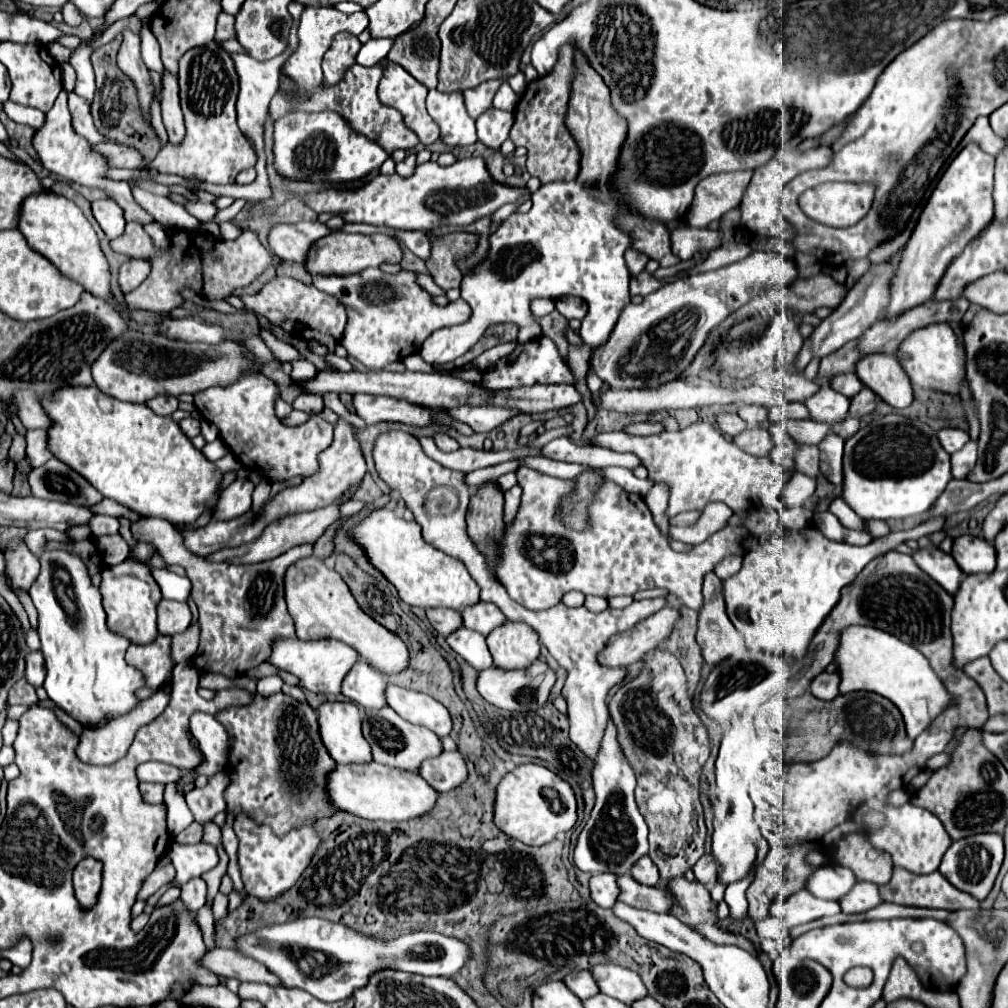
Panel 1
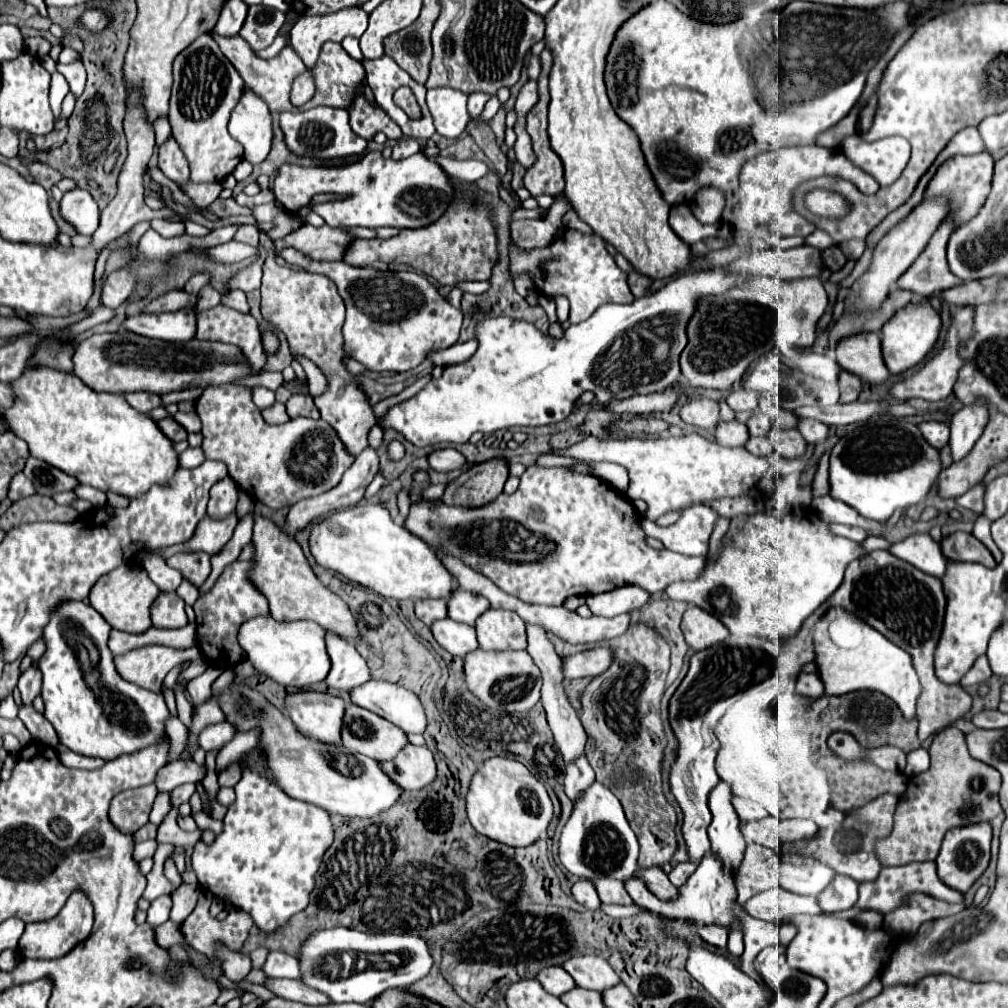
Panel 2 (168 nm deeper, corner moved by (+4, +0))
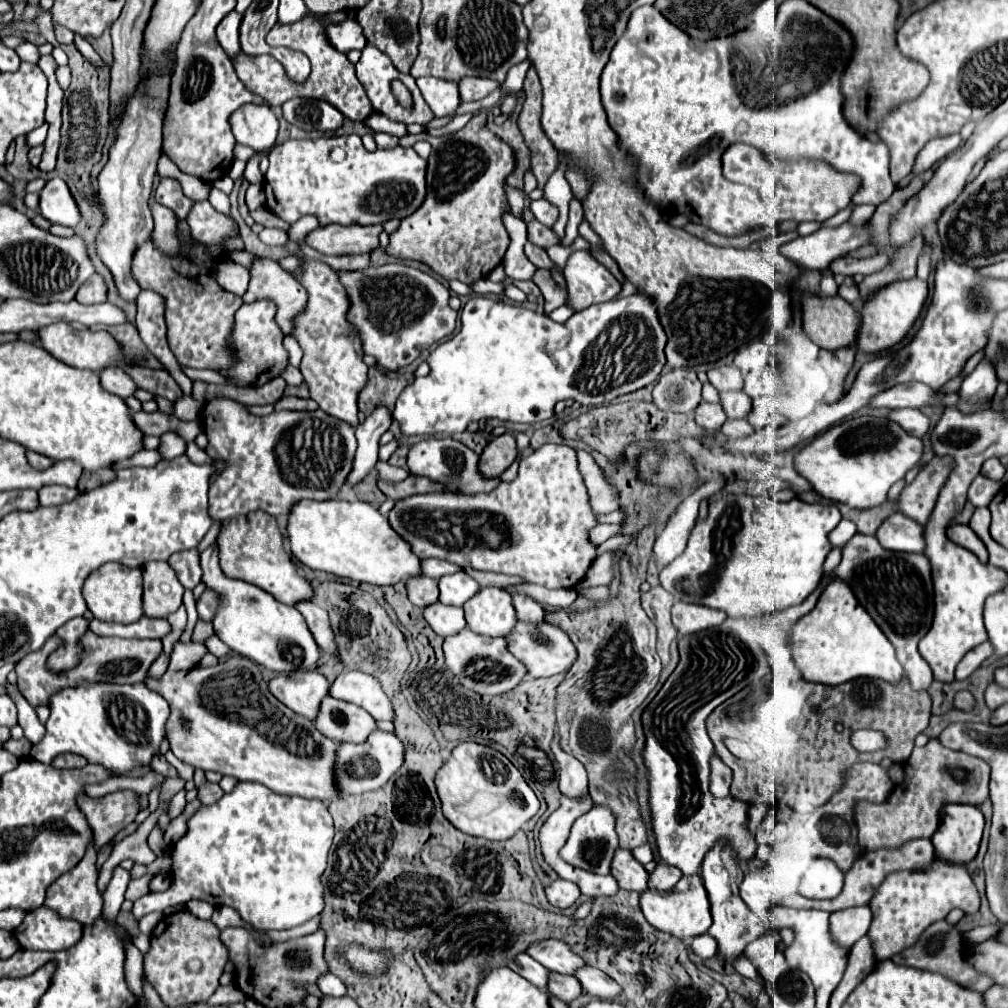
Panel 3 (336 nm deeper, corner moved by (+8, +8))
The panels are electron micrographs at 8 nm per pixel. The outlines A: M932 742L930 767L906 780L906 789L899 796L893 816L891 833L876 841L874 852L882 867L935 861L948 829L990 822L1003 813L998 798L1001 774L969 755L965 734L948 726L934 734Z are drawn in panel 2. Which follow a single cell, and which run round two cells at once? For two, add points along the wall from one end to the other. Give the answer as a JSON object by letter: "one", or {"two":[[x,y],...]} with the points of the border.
{"A":"one"}

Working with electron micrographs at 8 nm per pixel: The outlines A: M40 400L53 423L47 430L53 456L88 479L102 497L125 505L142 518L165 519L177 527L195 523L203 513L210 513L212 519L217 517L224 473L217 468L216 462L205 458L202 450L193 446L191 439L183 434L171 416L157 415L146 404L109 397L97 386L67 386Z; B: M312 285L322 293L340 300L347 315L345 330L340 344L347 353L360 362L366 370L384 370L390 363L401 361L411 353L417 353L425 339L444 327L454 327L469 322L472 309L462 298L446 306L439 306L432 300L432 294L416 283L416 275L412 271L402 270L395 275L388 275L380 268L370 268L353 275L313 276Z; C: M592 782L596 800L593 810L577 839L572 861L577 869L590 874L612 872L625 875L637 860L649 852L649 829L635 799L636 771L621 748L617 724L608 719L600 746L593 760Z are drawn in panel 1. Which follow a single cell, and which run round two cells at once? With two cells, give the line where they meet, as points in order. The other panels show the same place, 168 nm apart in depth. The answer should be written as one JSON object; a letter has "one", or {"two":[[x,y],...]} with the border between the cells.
{"A":"one","B":"one","C":"one"}

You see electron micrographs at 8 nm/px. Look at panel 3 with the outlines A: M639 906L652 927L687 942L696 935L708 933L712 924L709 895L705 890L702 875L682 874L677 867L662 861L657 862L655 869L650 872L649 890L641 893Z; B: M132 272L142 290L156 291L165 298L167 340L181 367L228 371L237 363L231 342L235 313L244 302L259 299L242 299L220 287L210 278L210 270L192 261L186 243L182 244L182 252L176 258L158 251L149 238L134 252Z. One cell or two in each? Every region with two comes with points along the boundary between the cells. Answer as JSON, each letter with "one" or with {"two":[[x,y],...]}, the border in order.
{"A":{"two":[[682,874],[671,889],[649,890]]},"B":"one"}

